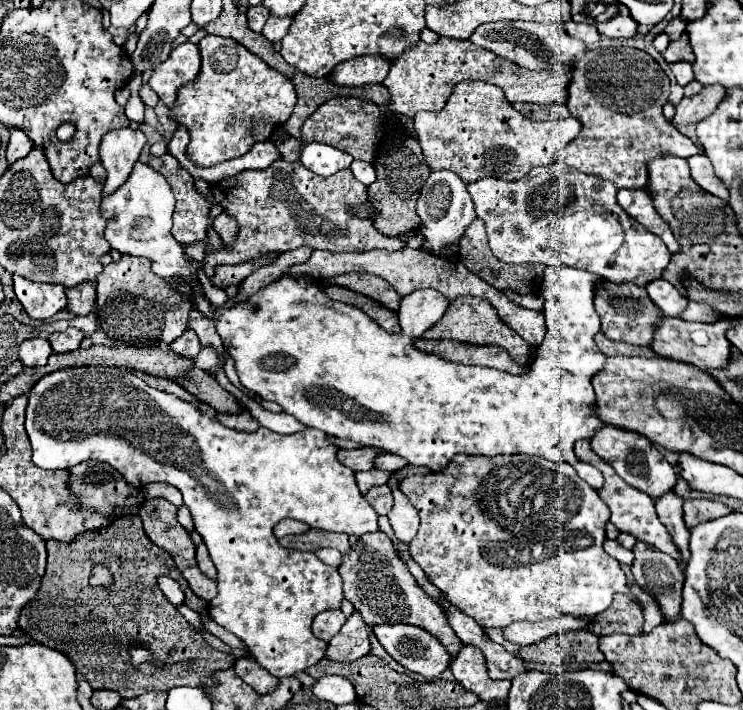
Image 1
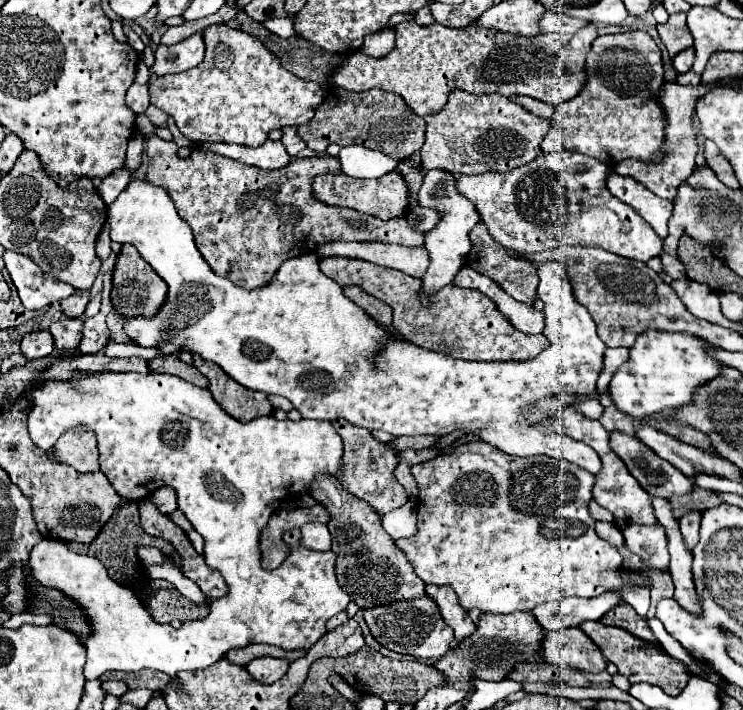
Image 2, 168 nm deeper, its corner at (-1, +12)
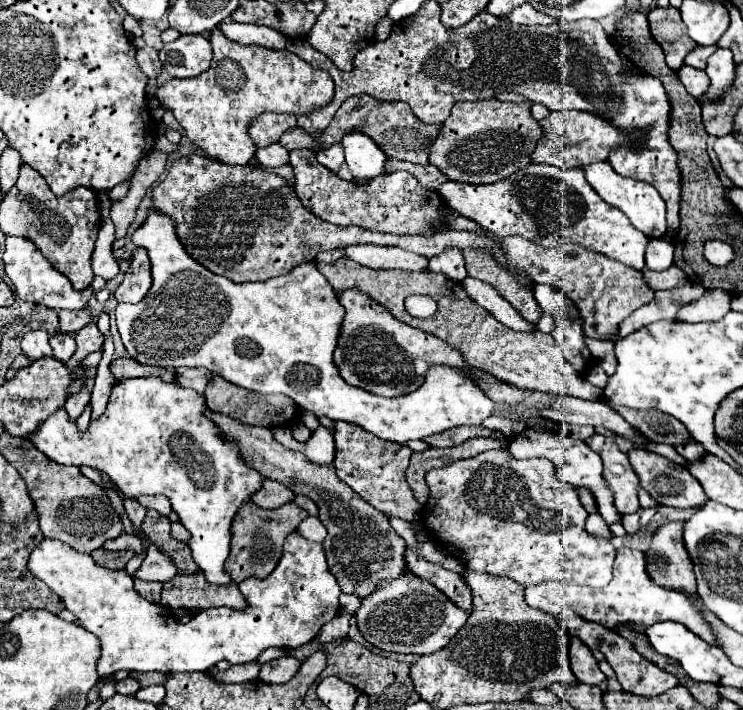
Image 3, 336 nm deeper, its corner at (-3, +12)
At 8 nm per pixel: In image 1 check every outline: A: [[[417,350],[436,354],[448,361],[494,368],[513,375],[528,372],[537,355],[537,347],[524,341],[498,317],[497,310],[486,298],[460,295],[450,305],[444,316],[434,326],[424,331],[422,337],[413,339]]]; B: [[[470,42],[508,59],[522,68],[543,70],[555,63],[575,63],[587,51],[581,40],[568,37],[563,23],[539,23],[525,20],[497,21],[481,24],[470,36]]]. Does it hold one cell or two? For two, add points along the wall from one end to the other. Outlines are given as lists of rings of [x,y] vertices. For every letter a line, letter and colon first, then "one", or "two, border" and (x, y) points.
A: two, border (420, 338), (450, 339), (477, 345), (499, 346), (517, 364), (528, 367)
B: one

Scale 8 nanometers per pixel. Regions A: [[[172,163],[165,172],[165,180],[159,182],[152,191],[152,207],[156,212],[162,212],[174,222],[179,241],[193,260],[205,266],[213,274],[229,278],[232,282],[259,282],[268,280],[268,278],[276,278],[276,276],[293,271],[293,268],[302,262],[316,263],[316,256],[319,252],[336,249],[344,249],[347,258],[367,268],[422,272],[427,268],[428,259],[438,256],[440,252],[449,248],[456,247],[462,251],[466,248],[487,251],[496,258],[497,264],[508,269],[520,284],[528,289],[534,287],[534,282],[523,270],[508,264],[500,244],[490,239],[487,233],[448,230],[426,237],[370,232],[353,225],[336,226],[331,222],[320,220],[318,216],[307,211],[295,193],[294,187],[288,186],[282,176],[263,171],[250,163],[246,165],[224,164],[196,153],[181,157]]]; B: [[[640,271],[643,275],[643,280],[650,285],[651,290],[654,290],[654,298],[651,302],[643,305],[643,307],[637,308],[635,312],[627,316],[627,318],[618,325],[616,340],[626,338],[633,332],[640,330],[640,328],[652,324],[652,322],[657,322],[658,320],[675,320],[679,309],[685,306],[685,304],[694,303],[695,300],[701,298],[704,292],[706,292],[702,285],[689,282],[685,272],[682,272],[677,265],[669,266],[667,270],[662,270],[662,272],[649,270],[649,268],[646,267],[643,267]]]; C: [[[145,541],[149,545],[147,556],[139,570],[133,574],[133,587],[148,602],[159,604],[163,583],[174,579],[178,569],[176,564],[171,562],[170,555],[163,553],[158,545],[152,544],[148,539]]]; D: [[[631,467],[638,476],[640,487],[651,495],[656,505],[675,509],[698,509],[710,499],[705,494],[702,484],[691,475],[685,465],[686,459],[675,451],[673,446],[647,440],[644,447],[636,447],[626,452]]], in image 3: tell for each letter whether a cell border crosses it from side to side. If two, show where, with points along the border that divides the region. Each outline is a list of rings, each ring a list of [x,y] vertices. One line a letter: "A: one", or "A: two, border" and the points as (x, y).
A: two, border (343, 248), (346, 245), (353, 244), (395, 245), (415, 251), (427, 259)
B: two, border (688, 281), (671, 287), (654, 293)
C: two, border (134, 578), (160, 581), (162, 583)
D: two, border (644, 448), (664, 455), (684, 464)

